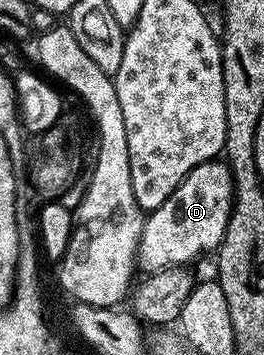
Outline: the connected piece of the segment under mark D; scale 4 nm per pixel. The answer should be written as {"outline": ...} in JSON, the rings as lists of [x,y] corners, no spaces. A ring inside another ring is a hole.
{"outline":[[[214,158],[195,167],[178,185],[178,189],[174,189],[174,193],[158,205],[158,209],[147,212],[136,250],[139,270],[151,273],[167,267],[192,265],[203,251],[215,252],[230,221],[233,193],[232,174],[227,162]]]}

